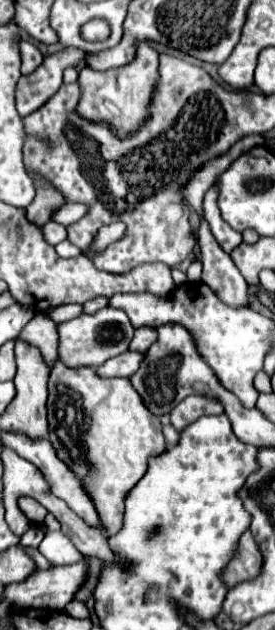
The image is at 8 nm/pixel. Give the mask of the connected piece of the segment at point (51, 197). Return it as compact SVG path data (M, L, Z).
M45 181L43 185L41 183L35 183L35 189L37 189L37 197L35 201L27 207L27 219L35 225L43 225L51 219L51 213L65 203L63 197L59 197L57 191L53 191L51 187L45 187Z

